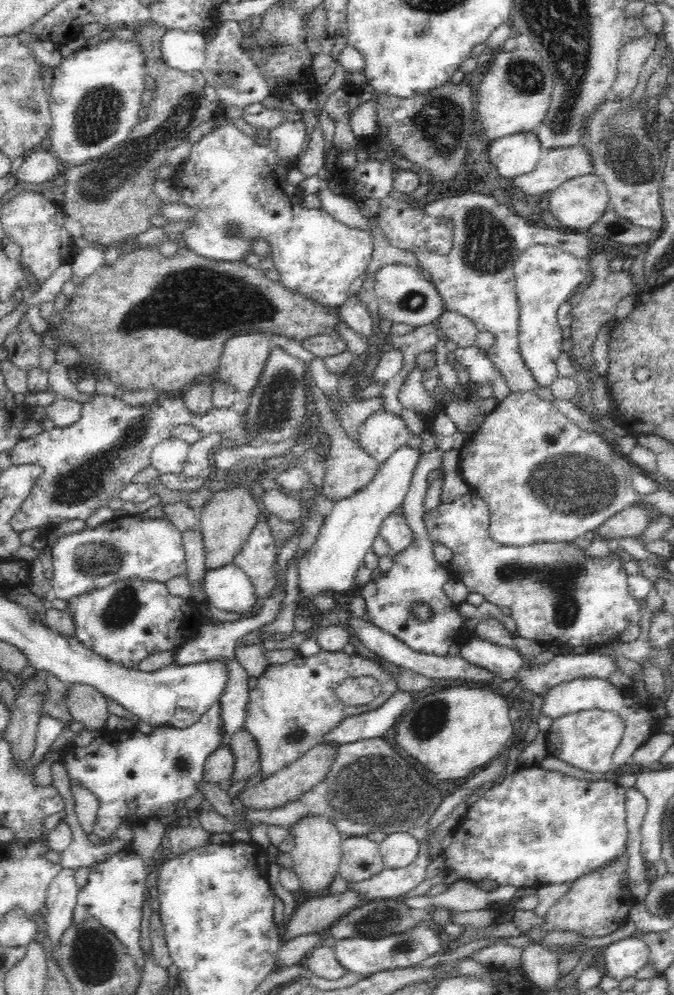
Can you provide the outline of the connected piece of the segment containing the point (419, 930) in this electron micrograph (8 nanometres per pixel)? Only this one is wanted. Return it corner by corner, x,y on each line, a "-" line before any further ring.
426,923
411,927
410,930
403,931
402,934
384,935
378,939
358,937
336,939
334,946
336,958
342,964
342,968
347,972
356,972
356,974
364,974
365,976
370,976
378,971
414,967
424,958
438,954
437,952
440,952
441,948
441,939
430,926
426,926

